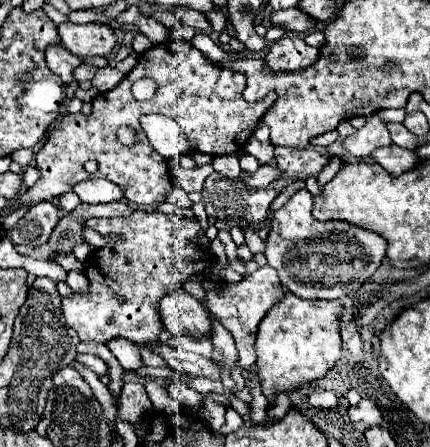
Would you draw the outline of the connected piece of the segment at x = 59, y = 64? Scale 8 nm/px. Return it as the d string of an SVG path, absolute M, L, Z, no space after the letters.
M53 44L51 48L47 48L45 58L47 56L49 56L47 66L51 68L51 72L55 76L59 76L63 84L71 84L73 82L73 70L81 64L81 60L77 56L73 56L71 52L67 52L61 44Z

